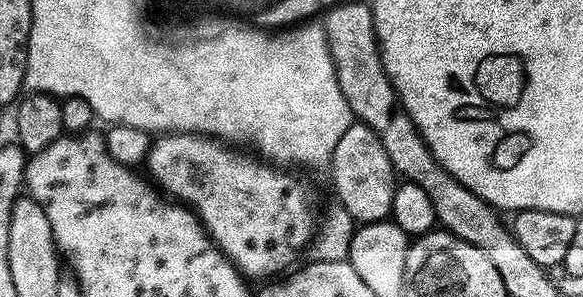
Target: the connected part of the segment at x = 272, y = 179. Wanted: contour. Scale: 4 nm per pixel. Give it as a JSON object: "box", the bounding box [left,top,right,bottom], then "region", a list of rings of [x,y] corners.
{"box":[147,134,319,280],"region":[[[162,134],[149,150],[147,174],[168,197],[195,208],[213,243],[232,260],[233,267],[246,280],[273,280],[288,271],[294,265],[292,262],[300,256],[301,249],[312,243],[319,222],[317,194],[307,179],[296,178],[293,175],[296,173],[244,152],[249,153],[204,134]]]}

